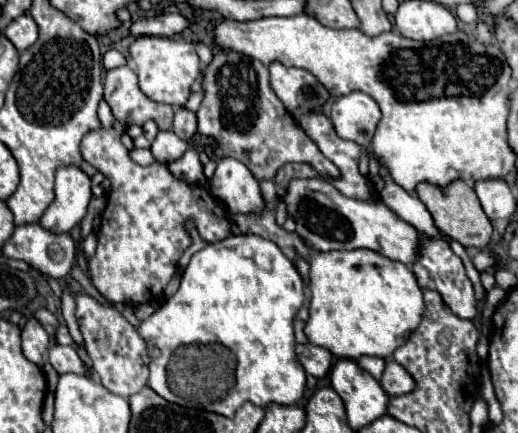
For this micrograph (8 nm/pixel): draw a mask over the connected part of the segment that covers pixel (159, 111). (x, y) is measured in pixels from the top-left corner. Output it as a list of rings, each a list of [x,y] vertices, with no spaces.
[[[120,66],[106,72],[104,100],[112,108],[114,118],[122,124],[130,124],[136,114],[138,126],[142,126],[146,120],[156,120],[160,130],[168,130],[174,118],[172,106],[156,104],[142,94],[138,86],[138,76],[128,66]]]

